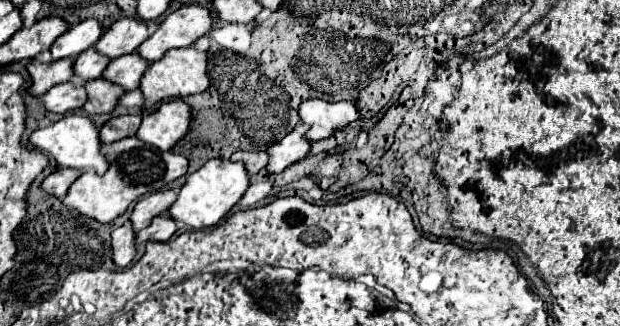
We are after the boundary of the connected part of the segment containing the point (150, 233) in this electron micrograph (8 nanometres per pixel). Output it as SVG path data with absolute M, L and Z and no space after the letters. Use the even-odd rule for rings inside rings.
M162 213L162 215L154 217L154 221L146 229L138 231L136 241L138 243L146 243L146 241L168 241L176 233L176 229L178 229L176 221L170 215Z

